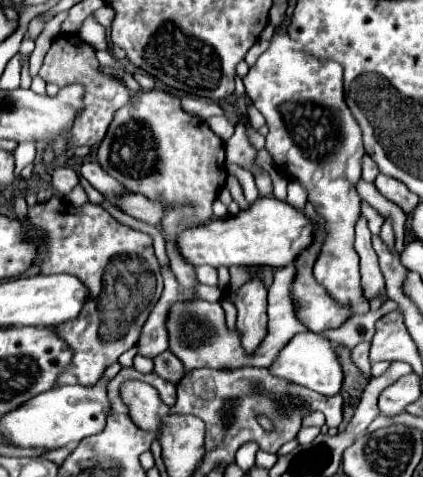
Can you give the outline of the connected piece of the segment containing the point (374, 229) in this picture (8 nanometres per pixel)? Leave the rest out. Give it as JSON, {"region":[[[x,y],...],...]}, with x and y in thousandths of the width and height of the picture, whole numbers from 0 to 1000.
{"region":[[[856,426],[856,451],[870,459],[870,480],[875,480],[875,488],[879,493],[894,493],[898,488],[898,476],[903,476],[903,455],[875,434],[875,430],[865,430],[865,426]]]}

